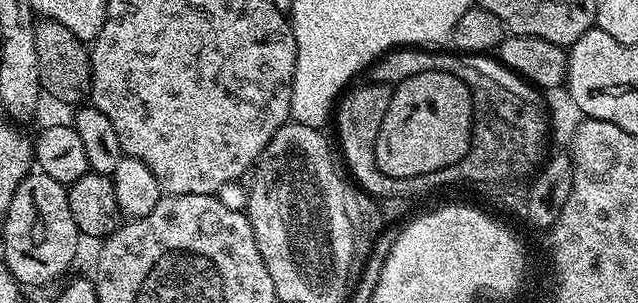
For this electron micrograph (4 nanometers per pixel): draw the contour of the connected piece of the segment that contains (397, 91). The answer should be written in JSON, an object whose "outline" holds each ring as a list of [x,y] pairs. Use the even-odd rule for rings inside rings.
{"outline":[[[427,70],[423,74],[411,74],[411,78],[401,81],[393,88],[393,97],[387,106],[387,114],[383,114],[383,122],[379,126],[379,134],[375,138],[375,162],[379,166],[379,170],[383,170],[383,174],[387,174],[391,178],[399,178],[402,182],[416,181],[425,174],[431,174],[432,171],[441,171],[447,166],[454,166],[455,163],[459,163],[463,159],[472,142],[472,124],[473,99],[467,85],[464,85],[459,78],[455,78],[455,74],[447,74],[439,70]]]}

